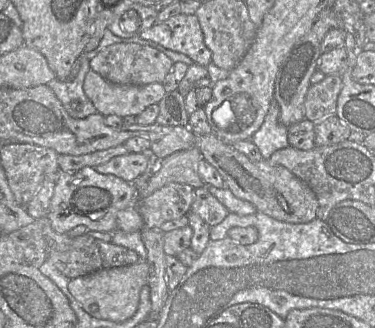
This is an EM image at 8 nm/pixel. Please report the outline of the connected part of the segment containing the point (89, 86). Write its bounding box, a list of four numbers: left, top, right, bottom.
[83,69,166,117]

